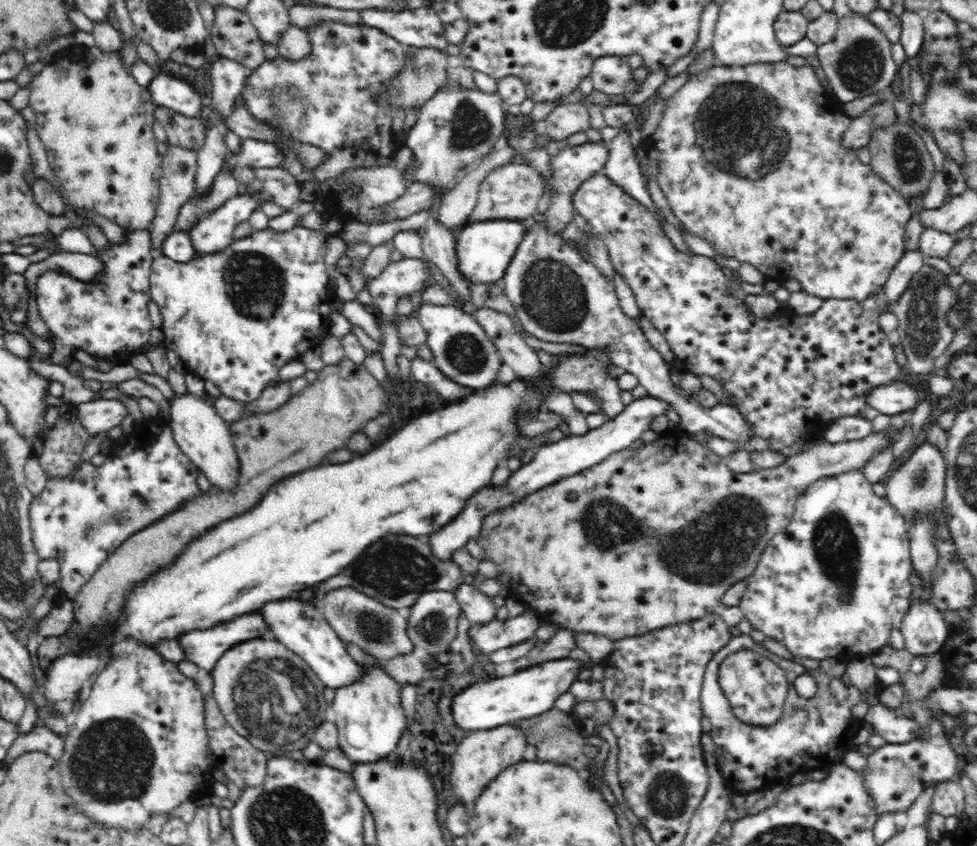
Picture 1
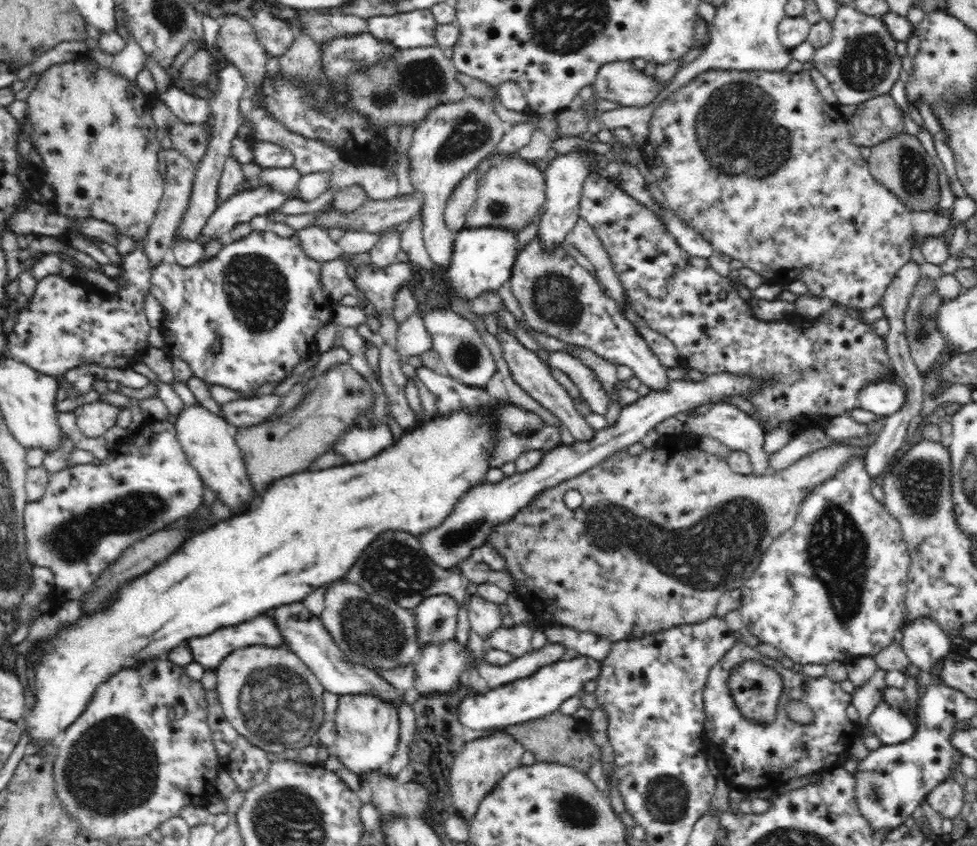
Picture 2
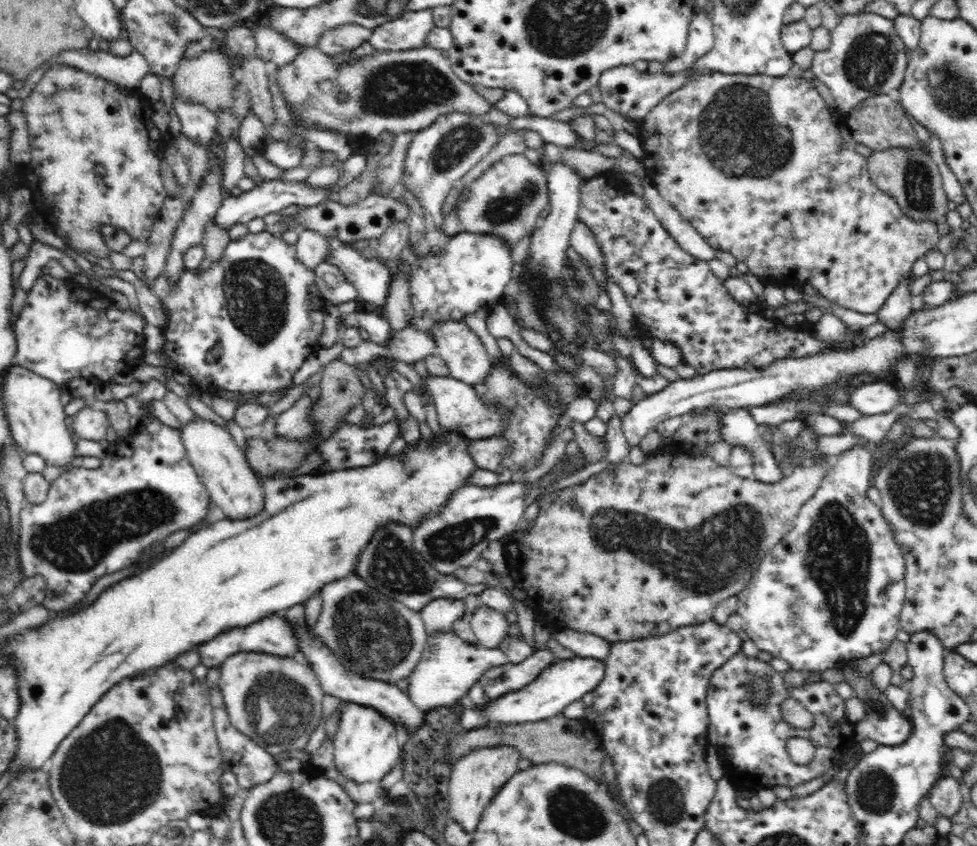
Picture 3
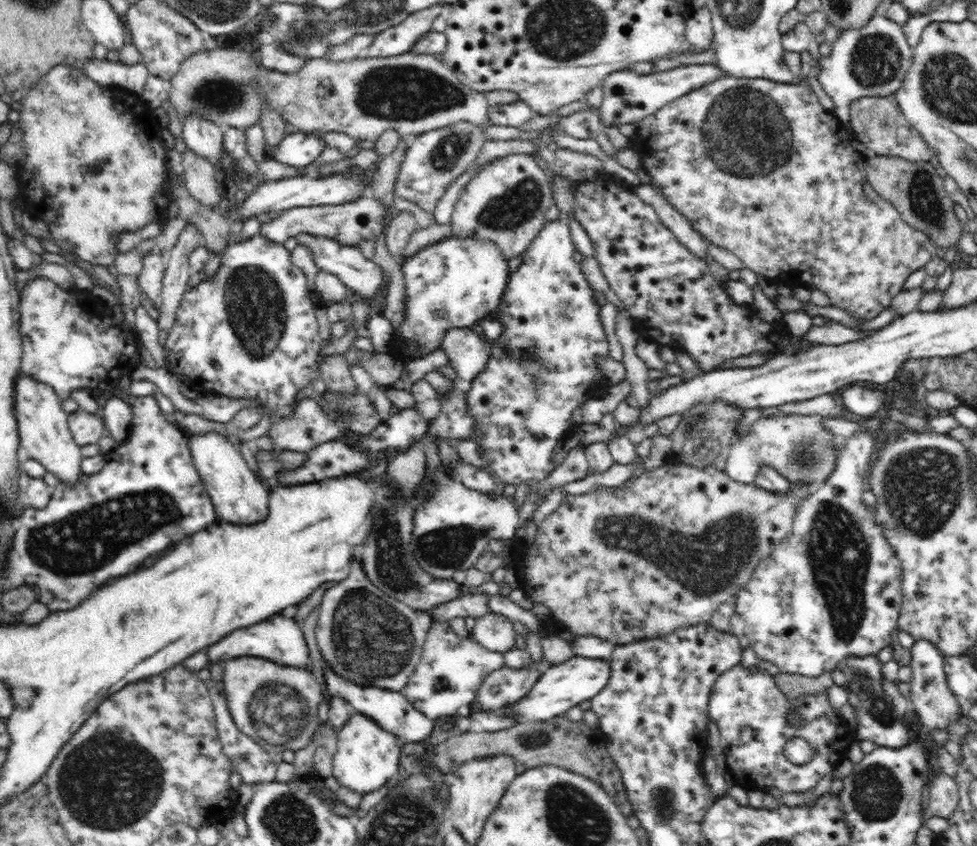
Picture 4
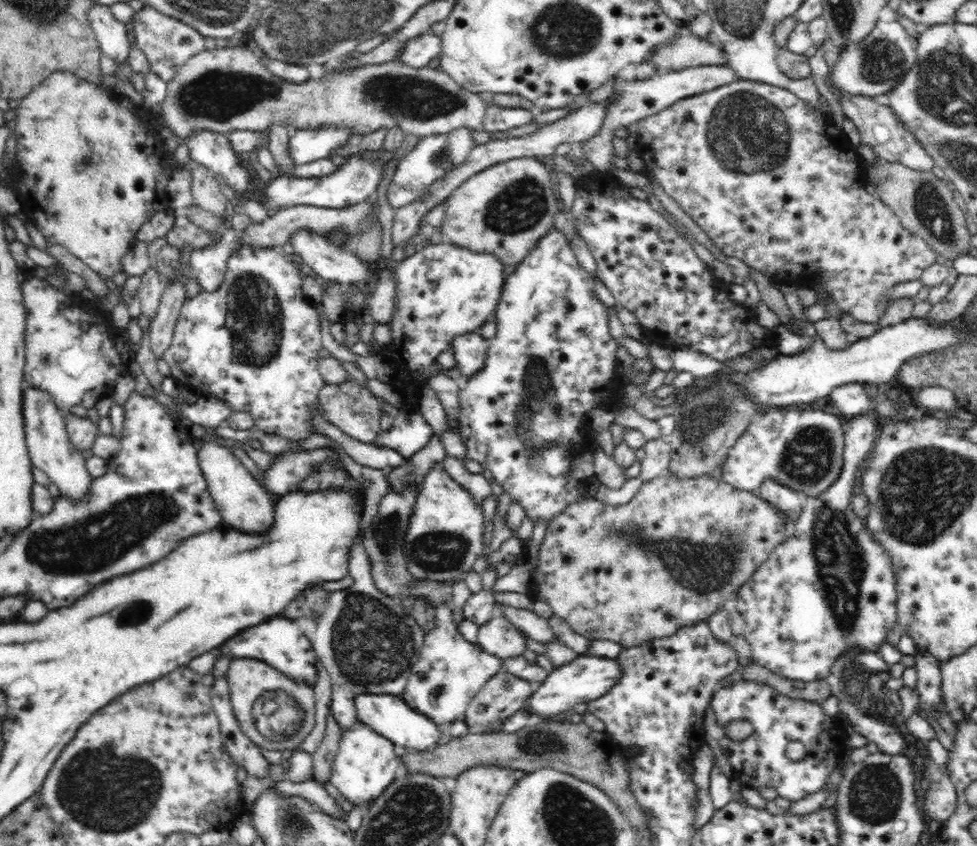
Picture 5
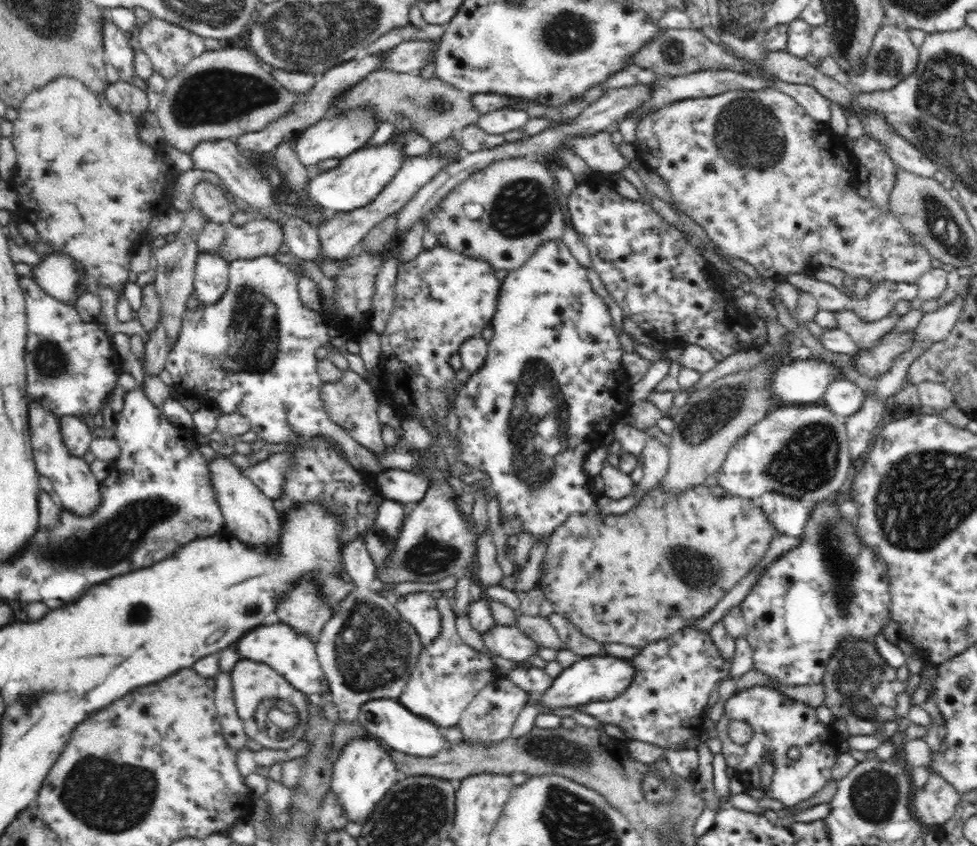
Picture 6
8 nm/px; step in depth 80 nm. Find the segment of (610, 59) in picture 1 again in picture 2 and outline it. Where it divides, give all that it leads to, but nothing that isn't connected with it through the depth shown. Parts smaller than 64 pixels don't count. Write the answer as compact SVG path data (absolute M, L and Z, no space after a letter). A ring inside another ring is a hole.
M616 60L600 66L592 87L598 98L618 102L620 106L642 108L650 104L666 84L668 81L662 83L638 71L631 61Z

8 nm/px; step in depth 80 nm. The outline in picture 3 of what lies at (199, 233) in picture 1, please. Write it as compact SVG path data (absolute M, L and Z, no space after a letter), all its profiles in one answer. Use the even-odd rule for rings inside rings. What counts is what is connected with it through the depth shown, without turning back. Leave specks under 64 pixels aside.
M279 180L263 181L249 192L236 192L223 200L217 214L214 216L214 224L221 228L230 229L233 224L250 222L254 218L263 218L269 213L281 213L290 206L314 207L329 200L330 189L314 189L305 182L279 182Z

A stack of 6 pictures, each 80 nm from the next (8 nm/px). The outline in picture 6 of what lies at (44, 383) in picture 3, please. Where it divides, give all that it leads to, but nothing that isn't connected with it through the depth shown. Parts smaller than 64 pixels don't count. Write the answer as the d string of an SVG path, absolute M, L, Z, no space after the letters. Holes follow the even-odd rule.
M31 400L28 404L28 426L30 427L30 443L32 443L36 470L42 476L50 479L53 491L58 494L62 507L78 516L90 516L100 500L100 481L90 470L90 465L82 459L68 453L63 445L59 417L44 408L37 400Z

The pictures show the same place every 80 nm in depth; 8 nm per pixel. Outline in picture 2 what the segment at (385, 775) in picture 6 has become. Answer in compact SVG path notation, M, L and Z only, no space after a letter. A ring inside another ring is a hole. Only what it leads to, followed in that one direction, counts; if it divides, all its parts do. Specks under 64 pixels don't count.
M345 695L339 697L335 714L337 735L331 750L332 754L360 778L368 772L387 769L398 748L400 731L398 709L374 695Z

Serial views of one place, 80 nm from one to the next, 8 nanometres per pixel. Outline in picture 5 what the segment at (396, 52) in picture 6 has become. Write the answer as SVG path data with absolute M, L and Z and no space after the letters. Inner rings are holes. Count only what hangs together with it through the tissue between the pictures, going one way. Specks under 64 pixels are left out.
M428 32L407 40L396 59L408 66L422 68L440 54L441 46L441 37Z

